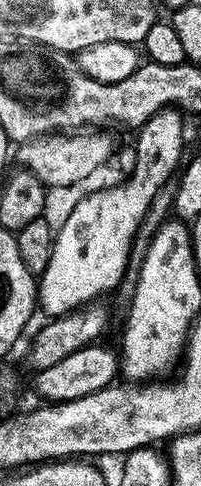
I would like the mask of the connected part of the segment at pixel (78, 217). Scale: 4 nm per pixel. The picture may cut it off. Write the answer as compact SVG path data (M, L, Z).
M166 108L164 110L157 111L143 127L139 128L137 132L137 139L134 139L135 155L132 158L129 173L124 177L126 178L120 185L112 185L98 191L94 191L82 199L78 200L66 219L63 221L61 227L57 228L54 237L52 257L49 258L48 268L45 273L40 276L40 280L36 289L36 297L39 306L46 311L46 315L53 317L55 315L64 315L69 311L77 310L81 306L85 306L89 302L93 302L96 298L99 298L100 294L109 288L114 288L122 279L126 265L128 263L128 255L130 253L130 247L132 241L136 235L136 231L139 229L146 213L149 211L152 201L157 197L158 193L163 189L164 185L169 181L170 177L179 170L181 163L183 162L182 153L184 151L184 125L182 123L183 114L177 108Z

